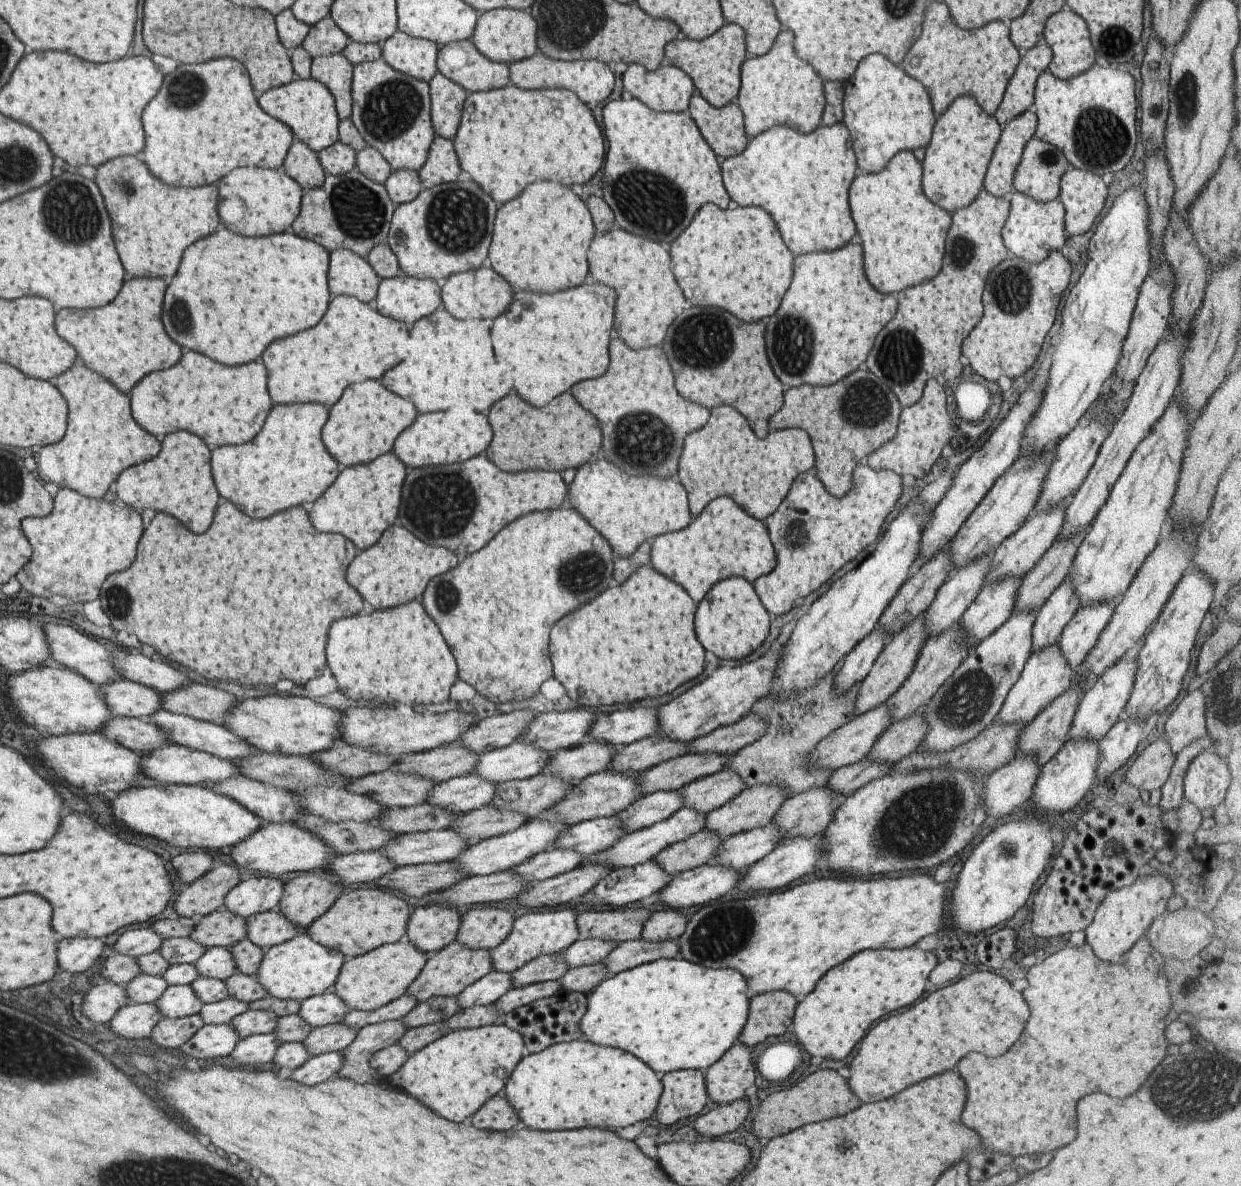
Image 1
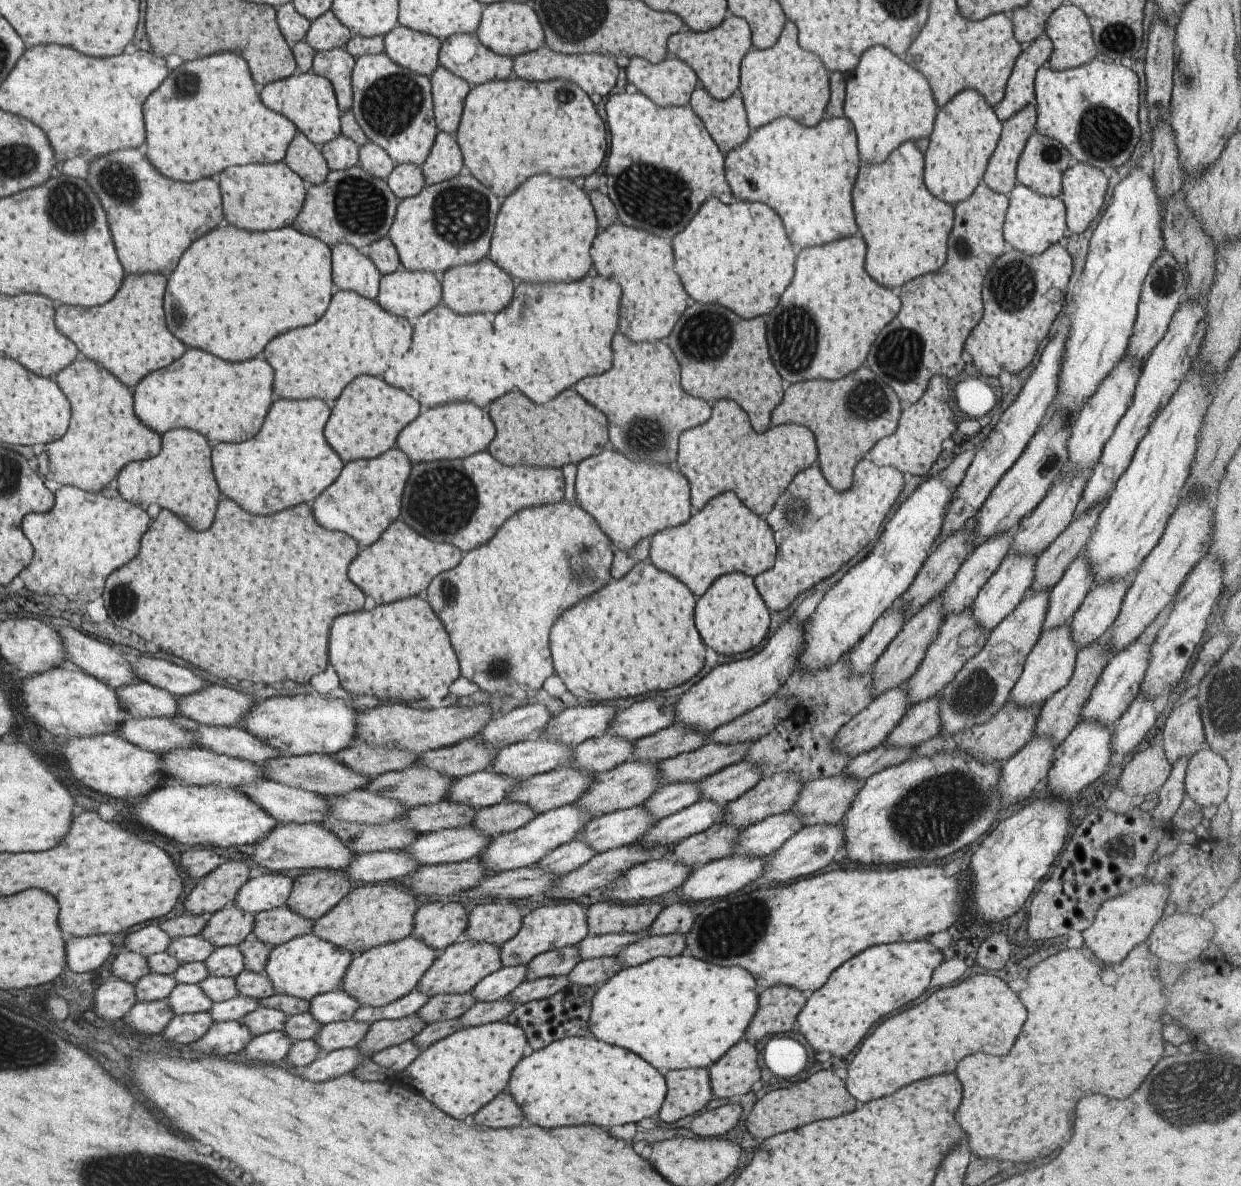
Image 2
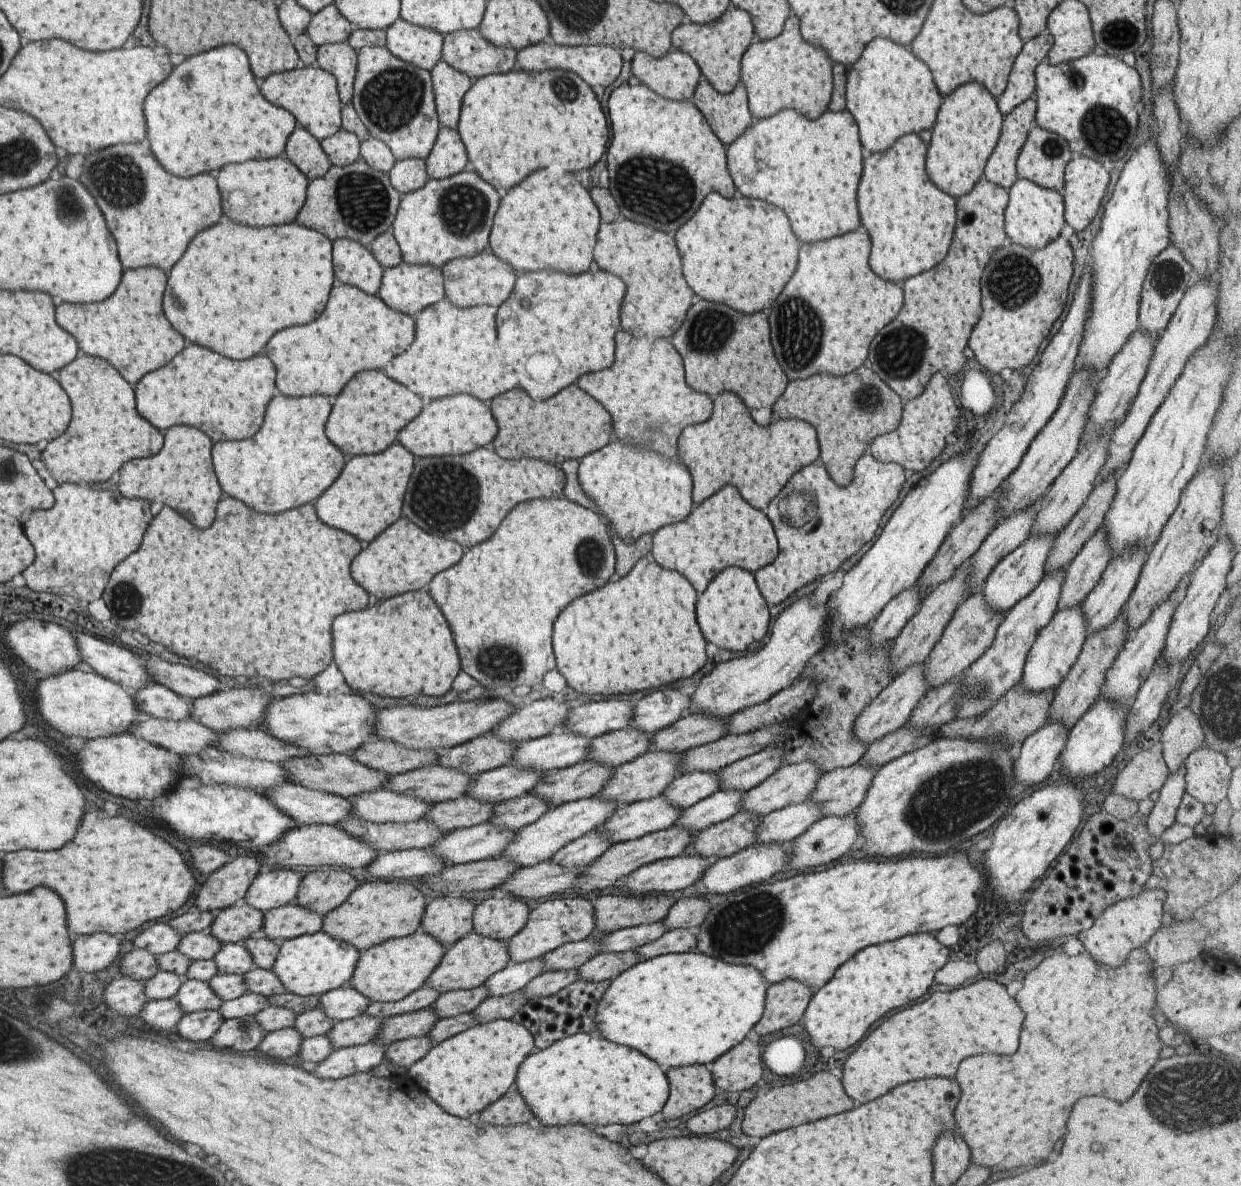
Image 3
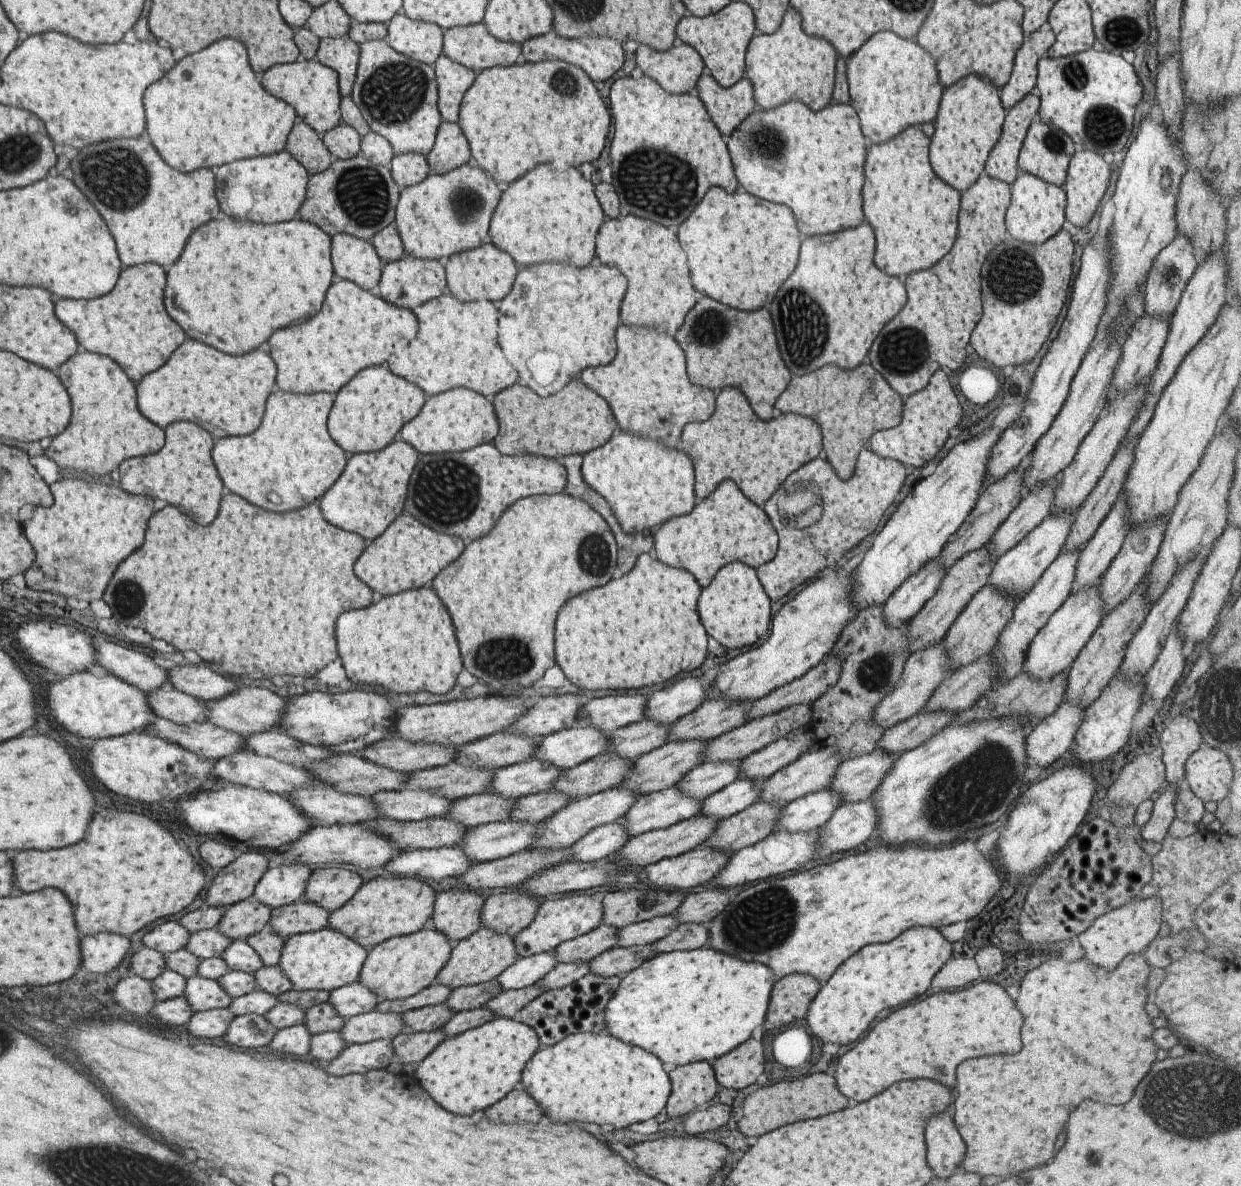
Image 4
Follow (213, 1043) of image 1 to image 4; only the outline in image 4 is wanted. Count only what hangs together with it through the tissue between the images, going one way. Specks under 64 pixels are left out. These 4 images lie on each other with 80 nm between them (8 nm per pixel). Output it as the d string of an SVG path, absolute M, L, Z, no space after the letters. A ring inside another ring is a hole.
M246 1014L233 1018L222 1039L239 1048L261 1048L271 1042L276 1032L276 1028L265 1017Z

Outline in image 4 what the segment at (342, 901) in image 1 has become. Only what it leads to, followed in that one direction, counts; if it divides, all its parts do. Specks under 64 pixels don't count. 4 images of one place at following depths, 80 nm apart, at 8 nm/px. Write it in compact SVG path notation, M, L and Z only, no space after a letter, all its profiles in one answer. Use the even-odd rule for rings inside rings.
M379 876L363 882L358 892L345 905L330 912L327 928L339 931L368 950L388 938L408 935L428 927L435 895L424 880L413 877Z

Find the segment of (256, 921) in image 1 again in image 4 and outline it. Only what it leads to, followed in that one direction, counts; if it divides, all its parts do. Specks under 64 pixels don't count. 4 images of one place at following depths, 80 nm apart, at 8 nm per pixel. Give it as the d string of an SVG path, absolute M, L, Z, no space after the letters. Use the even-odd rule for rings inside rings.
M305 900L271 910L270 929L283 940L299 933L312 933L328 926L329 912Z

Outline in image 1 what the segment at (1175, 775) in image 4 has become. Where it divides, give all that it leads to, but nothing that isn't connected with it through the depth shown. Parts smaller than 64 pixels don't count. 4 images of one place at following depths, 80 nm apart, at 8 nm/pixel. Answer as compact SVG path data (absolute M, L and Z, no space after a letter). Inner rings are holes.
M1200 688L1187 691L1165 721L1163 736L1167 738L1174 756L1191 741L1207 734L1204 700Z

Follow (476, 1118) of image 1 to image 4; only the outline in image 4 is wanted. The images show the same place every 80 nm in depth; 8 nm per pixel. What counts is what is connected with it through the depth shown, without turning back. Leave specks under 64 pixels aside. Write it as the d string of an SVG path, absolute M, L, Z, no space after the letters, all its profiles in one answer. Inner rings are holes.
M520 1084L513 1087L499 1102L485 1110L485 1118L491 1122L535 1122L542 1110Z

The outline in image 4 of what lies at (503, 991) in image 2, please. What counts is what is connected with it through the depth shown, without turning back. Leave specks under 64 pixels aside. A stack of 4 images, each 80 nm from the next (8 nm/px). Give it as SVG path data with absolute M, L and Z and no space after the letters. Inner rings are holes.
M554 950L530 957L519 957L493 980L498 982L501 991L524 989L533 985L556 964Z

